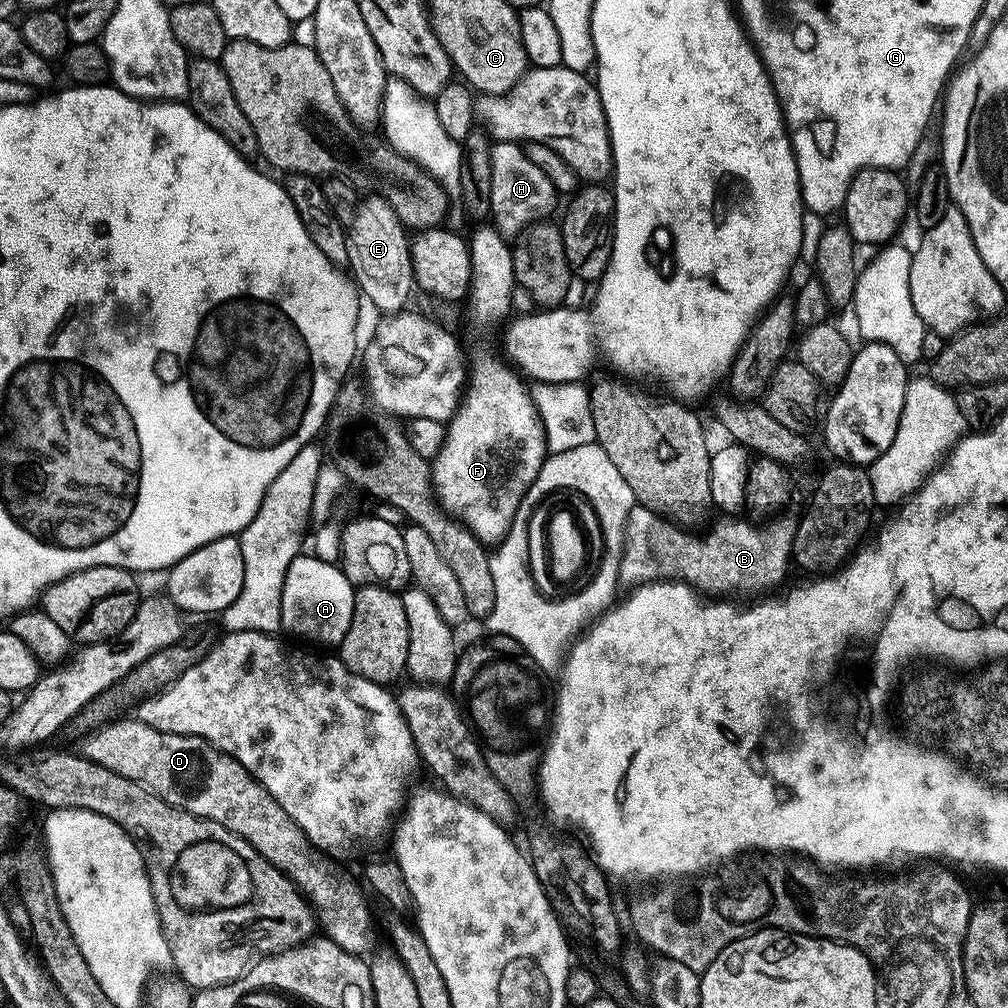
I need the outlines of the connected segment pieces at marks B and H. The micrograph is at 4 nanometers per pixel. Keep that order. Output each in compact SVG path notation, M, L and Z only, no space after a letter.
M633 506L624 521L624 540L620 550L618 580L622 585L639 586L653 582L679 582L708 598L734 598L730 596L756 596L772 588L788 572L792 560L792 543L797 521L776 520L765 528L756 529L740 518L720 518L716 525L699 540L691 531L677 526L671 520L651 512L643 506Z
M496 142L490 154L491 223L505 238L519 237L529 226L543 221L556 204L558 193L544 170L526 158L523 147L516 142Z

